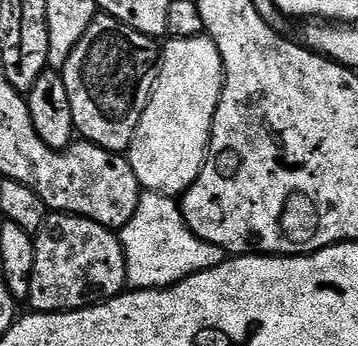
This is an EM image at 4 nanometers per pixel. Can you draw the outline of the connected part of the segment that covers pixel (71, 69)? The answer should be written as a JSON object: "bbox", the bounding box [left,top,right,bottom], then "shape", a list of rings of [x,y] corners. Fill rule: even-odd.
{"bbox":[62,16,161,154],"shape":[[[96,16],[90,27],[86,27],[86,35],[82,35],[78,47],[74,47],[62,70],[66,91],[70,95],[70,111],[74,111],[77,134],[106,151],[127,154],[138,127],[138,119],[142,119],[142,111],[146,111],[146,103],[150,99],[152,88],[156,86],[161,56],[161,46],[153,38],[126,27],[113,17]]]}

